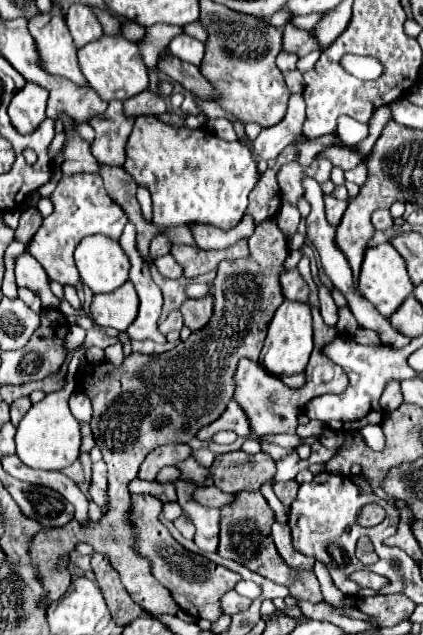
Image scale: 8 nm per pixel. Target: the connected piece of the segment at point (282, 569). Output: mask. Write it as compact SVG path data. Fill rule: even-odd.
M240 492L236 494L236 502L232 502L232 506L222 506L220 508L220 546L218 546L218 554L222 558L230 558L242 566L246 566L248 570L276 582L276 584L284 584L288 586L290 594L294 594L300 600L308 600L308 602L322 602L322 594L320 594L320 586L318 580L314 576L314 572L292 572L284 560L280 558L280 554L276 552L276 546L270 538L270 526L274 524L274 512L268 506L268 502L264 500L264 496L260 492Z

